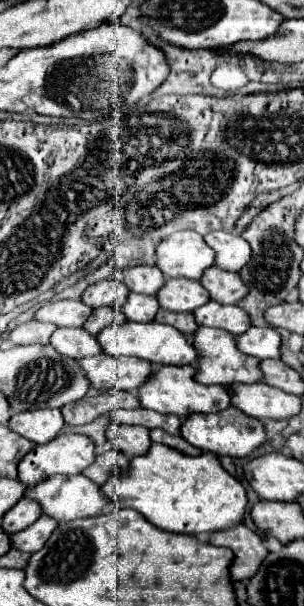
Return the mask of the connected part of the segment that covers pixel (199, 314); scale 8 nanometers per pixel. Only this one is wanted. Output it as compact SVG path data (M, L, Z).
M213 300L195 308L193 316L195 316L195 322L199 326L219 328L219 330L225 330L225 332L233 332L235 336L239 336L241 332L245 332L251 326L249 316L243 308L239 308L239 306L221 306Z

